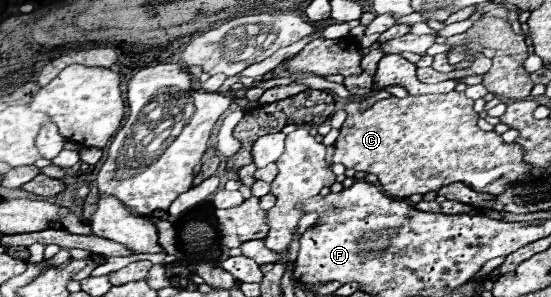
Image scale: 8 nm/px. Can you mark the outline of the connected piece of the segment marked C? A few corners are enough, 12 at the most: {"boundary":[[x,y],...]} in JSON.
{"boundary":[[460,91],[346,105],[334,163],[406,199],[502,195],[524,147]]}

